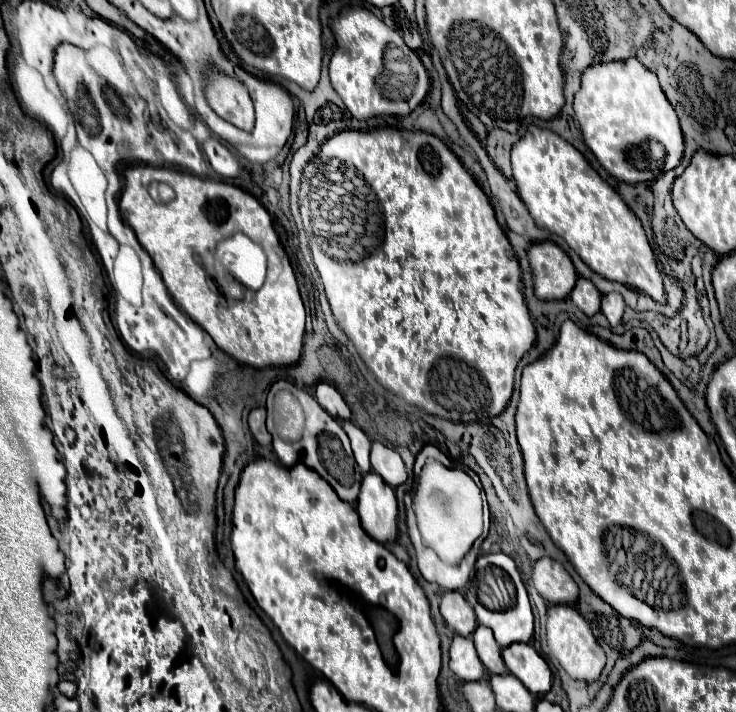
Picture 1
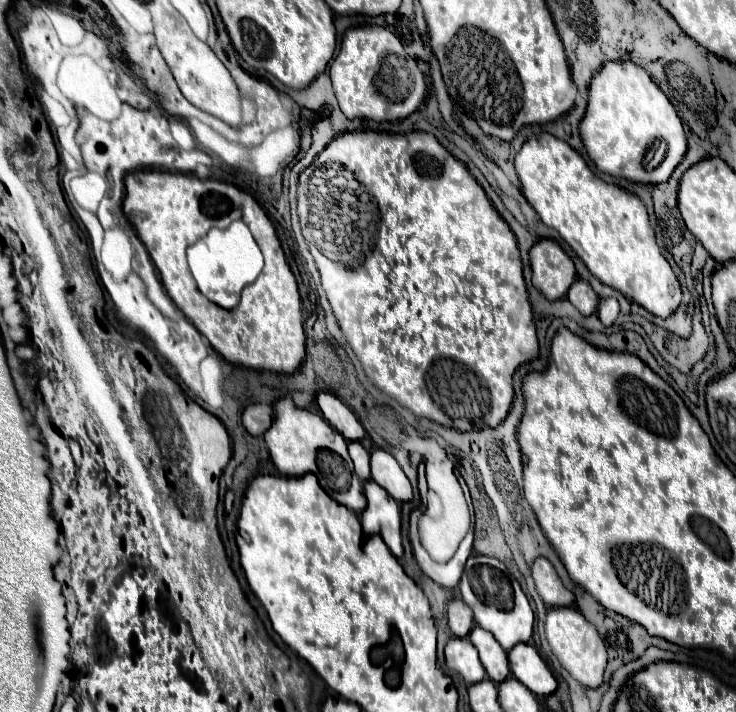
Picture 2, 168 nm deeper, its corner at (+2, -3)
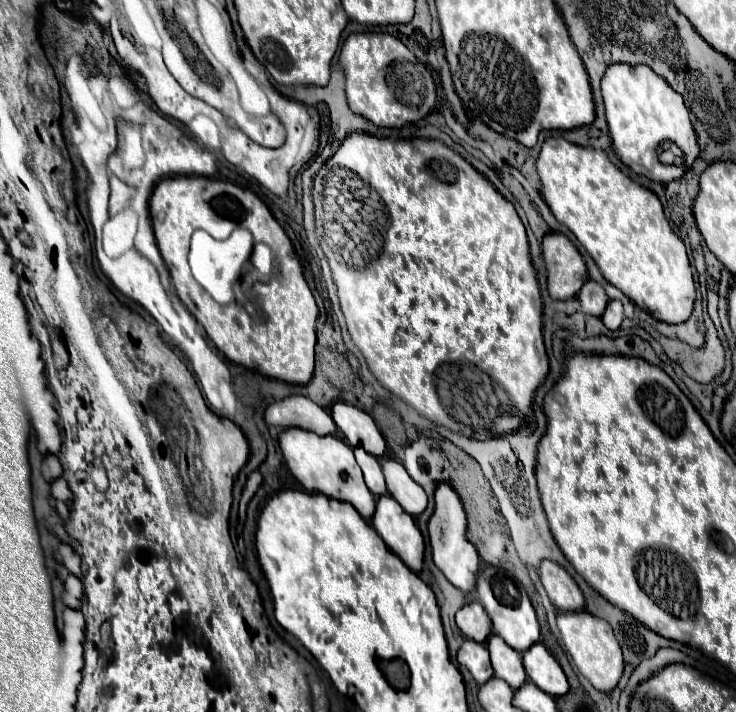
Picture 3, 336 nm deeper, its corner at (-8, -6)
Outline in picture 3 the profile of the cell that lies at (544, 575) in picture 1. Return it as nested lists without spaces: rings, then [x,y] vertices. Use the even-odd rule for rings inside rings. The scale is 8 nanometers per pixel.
[[[542,561],[540,569],[542,585],[558,611],[580,611],[584,609],[584,595],[576,581],[554,561]]]

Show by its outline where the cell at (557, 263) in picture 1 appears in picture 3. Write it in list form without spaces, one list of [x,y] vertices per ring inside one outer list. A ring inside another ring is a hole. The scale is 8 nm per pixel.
[[[548,233],[542,239],[542,257],[548,273],[552,299],[572,299],[586,281],[586,263],[574,243],[562,233]]]

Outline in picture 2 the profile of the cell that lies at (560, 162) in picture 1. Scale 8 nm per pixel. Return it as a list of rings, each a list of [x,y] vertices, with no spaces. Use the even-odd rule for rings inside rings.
[[[548,132],[530,138],[520,148],[516,172],[540,220],[574,248],[602,284],[616,288],[658,318],[668,318],[678,310],[680,282],[660,252],[646,206],[636,194],[598,178],[574,148]]]

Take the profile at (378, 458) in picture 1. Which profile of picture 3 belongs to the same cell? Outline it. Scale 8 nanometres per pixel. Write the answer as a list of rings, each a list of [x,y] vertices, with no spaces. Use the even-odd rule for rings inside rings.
[[[384,457],[382,471],[386,477],[388,493],[402,505],[402,509],[410,515],[420,515],[426,509],[426,493],[424,489],[408,475],[404,465],[392,457]]]

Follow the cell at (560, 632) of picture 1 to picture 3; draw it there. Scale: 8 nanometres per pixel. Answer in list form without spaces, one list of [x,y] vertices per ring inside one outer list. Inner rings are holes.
[[[574,611],[574,613],[558,613],[558,629],[562,633],[562,641],[566,645],[566,651],[570,653],[572,661],[576,663],[578,671],[602,693],[610,693],[618,679],[622,677],[624,661],[622,661],[622,649],[612,633],[612,627],[586,611]]]

